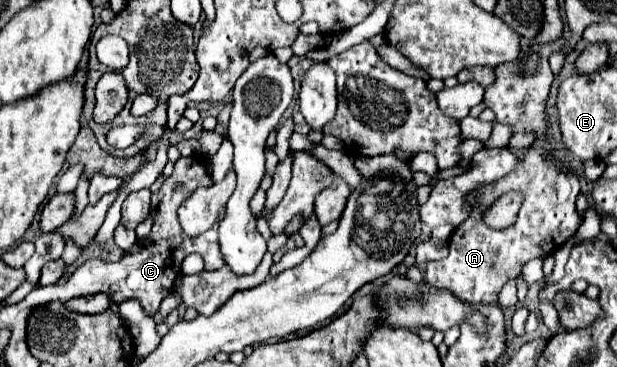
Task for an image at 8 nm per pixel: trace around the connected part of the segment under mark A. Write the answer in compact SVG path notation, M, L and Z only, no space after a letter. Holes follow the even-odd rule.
M534 144L524 154L522 168L516 168L498 182L482 186L466 198L466 204L476 208L472 208L468 218L452 232L448 242L448 256L444 260L428 262L424 274L426 280L430 280L436 288L450 288L450 292L462 296L462 300L470 304L492 306L498 302L498 292L506 280L516 278L528 260L552 254L578 230L582 222L576 212L576 198L580 194L578 176L566 168L558 168L558 164L550 162L548 156L550 152L546 144ZM510 190L526 194L516 224L506 230L492 230L486 224L480 224L480 214L500 194Z

